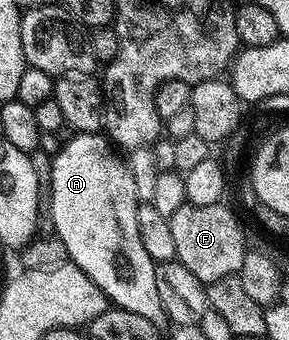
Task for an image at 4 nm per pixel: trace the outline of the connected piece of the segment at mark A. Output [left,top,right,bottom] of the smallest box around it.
[49,133,164,321]

